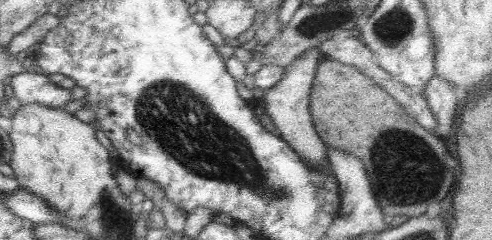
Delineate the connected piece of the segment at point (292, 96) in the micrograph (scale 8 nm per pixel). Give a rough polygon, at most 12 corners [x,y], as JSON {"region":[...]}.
{"region":[[318,45],[264,91],[275,133],[309,168],[326,168],[310,119]]}

